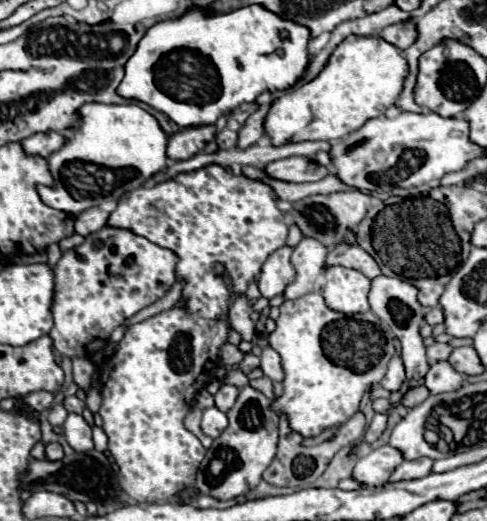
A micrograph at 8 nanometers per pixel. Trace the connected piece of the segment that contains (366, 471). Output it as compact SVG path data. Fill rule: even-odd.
M383 445L383 447L371 449L357 461L353 469L353 479L357 479L365 487L385 485L393 469L401 463L403 463L401 451L393 449L391 445Z

